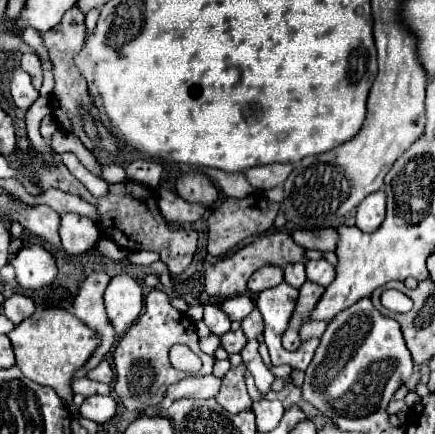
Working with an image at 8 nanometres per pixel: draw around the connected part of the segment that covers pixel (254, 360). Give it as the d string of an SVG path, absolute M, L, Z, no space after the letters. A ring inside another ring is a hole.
M256 339L248 341L240 355L242 355L242 361L246 363L248 371L254 375L254 379L256 381L264 381L266 375L268 375L268 367L264 365L264 361L262 361L262 357L258 353L258 341Z

